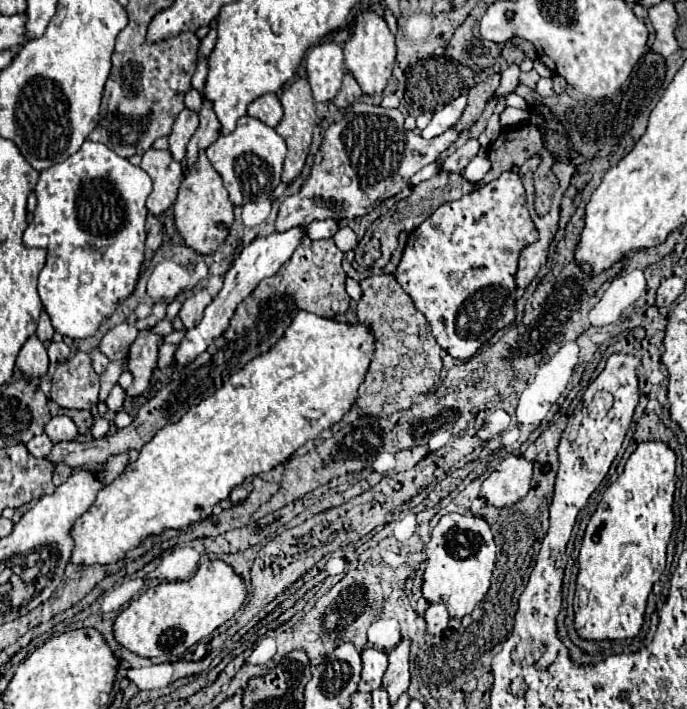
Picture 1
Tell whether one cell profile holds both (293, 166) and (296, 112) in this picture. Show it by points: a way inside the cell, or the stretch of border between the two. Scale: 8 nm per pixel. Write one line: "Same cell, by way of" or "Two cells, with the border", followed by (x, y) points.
Same cell, by way of (298, 140)

